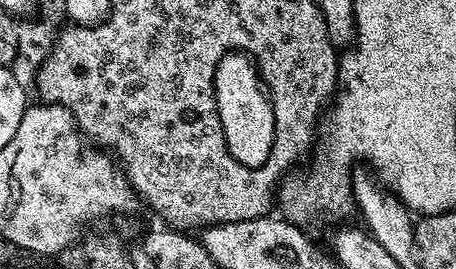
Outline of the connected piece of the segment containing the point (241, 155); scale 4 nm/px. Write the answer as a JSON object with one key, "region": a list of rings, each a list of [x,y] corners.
{"region":[[[235,51],[221,57],[214,76],[214,98],[226,149],[242,166],[249,169],[262,166],[271,154],[275,139],[275,113],[258,76],[257,65],[249,54]]]}

